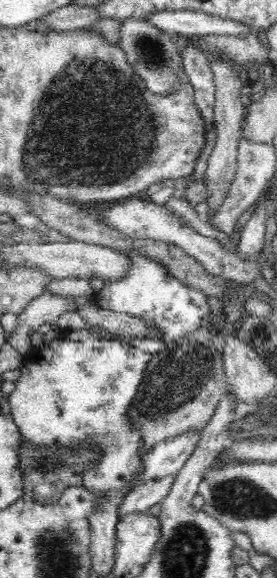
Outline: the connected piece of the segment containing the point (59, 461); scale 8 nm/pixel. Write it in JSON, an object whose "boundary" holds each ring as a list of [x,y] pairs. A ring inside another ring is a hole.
{"boundary":[[[26,438],[17,449],[20,460],[19,470],[21,471],[24,484],[24,496],[43,505],[55,504],[60,499],[62,492],[70,486],[82,486],[84,471],[92,463],[100,459],[101,453],[92,450],[88,446],[82,446],[75,450],[70,448],[56,448],[54,446],[39,446]]]}

